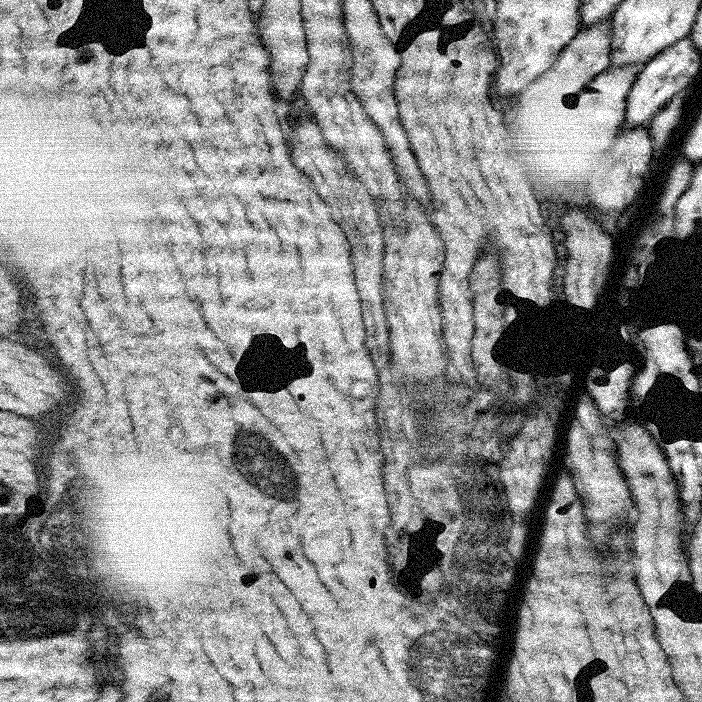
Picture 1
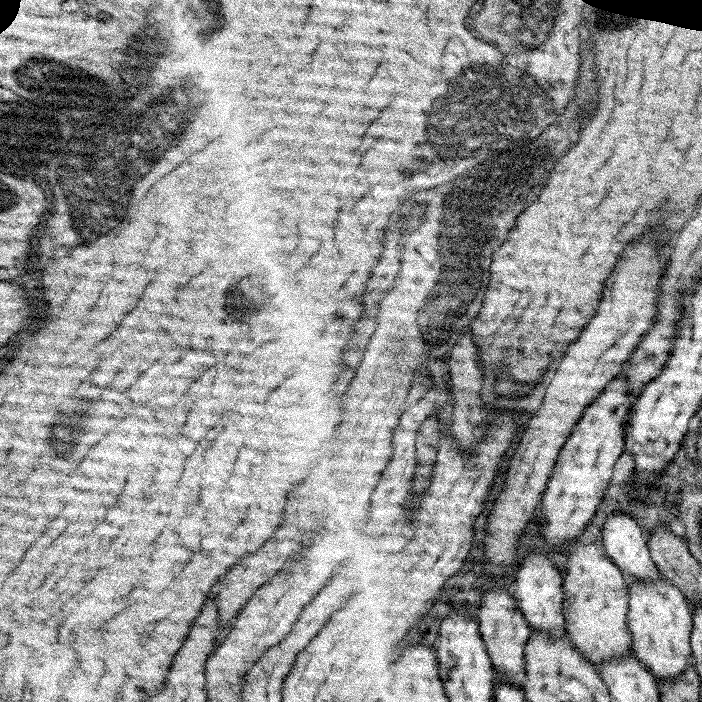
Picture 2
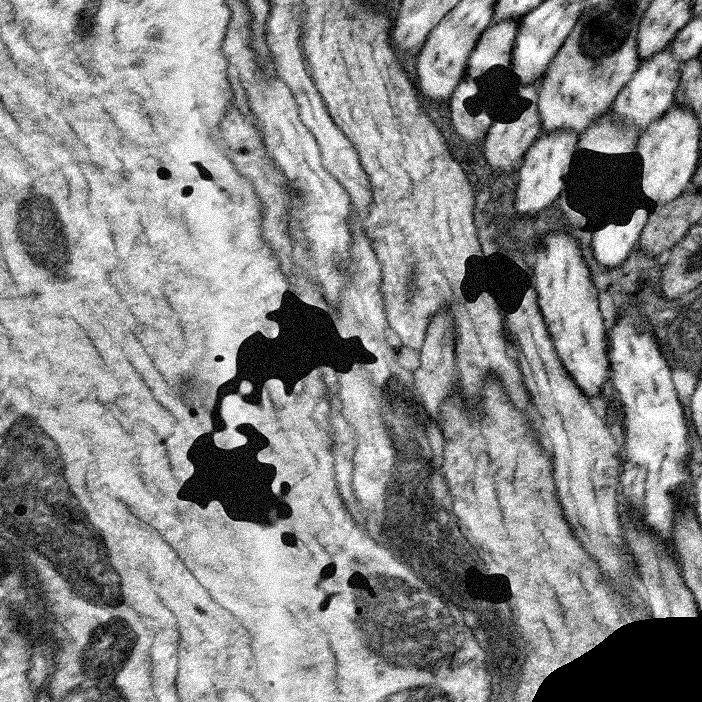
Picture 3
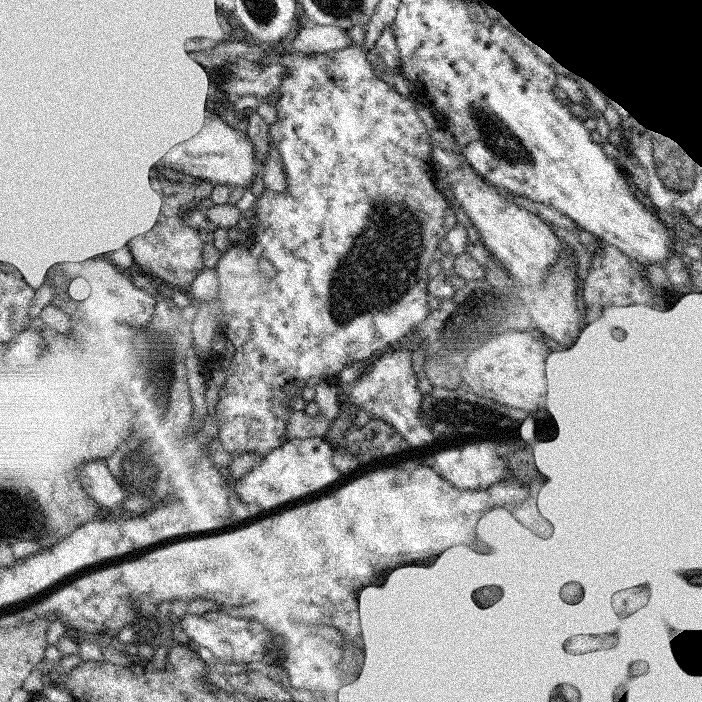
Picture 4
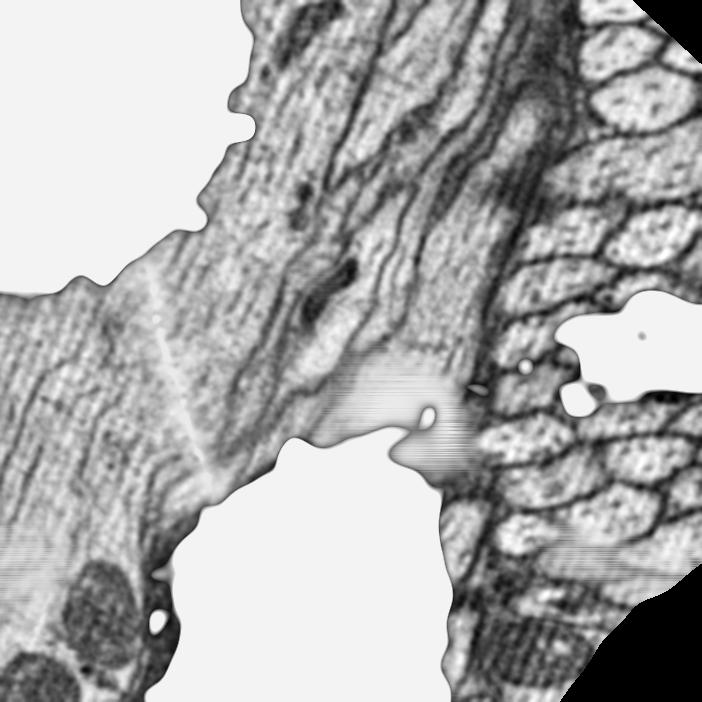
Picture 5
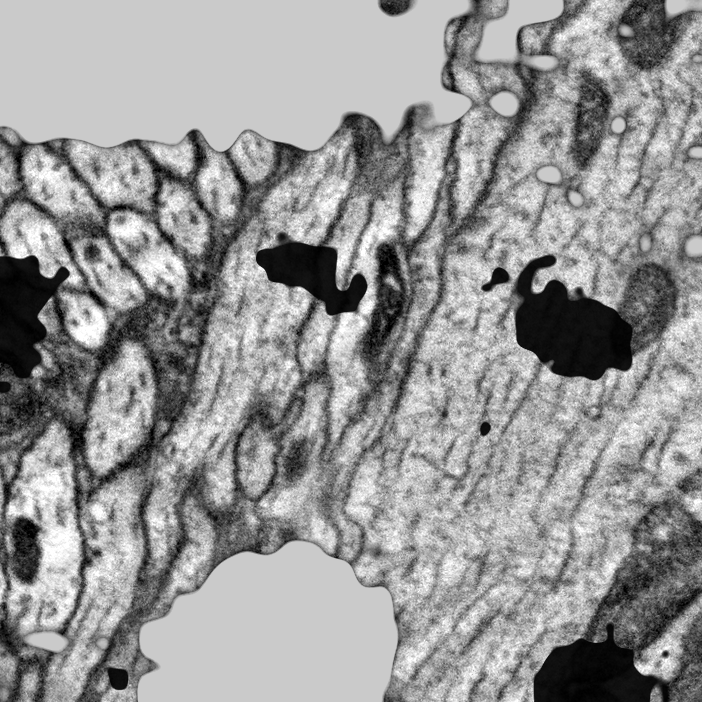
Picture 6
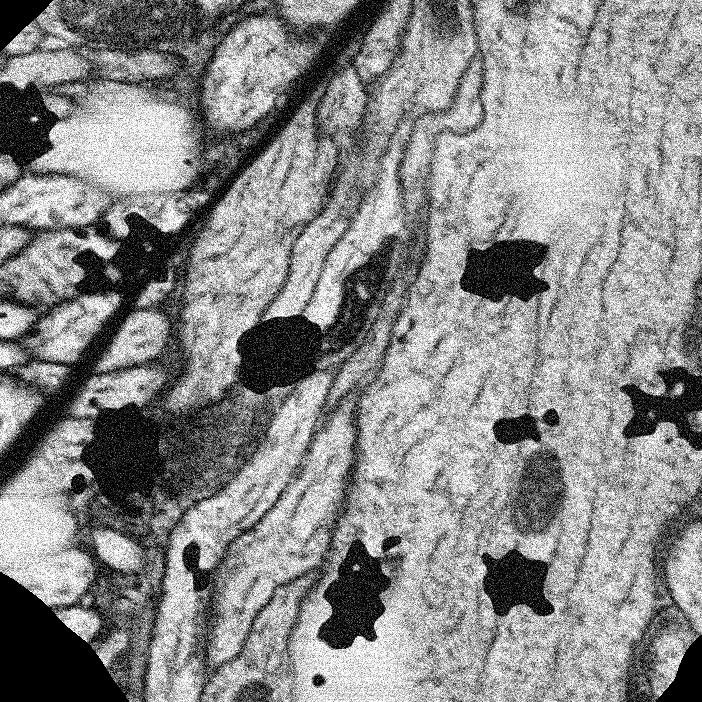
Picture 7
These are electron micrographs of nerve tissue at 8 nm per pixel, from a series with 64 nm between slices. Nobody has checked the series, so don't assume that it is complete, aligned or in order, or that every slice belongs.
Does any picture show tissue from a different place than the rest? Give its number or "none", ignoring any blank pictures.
4

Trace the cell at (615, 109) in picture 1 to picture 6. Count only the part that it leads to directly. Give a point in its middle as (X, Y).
(220, 191)

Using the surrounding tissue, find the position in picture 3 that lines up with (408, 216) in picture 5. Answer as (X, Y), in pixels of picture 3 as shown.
(301, 114)

